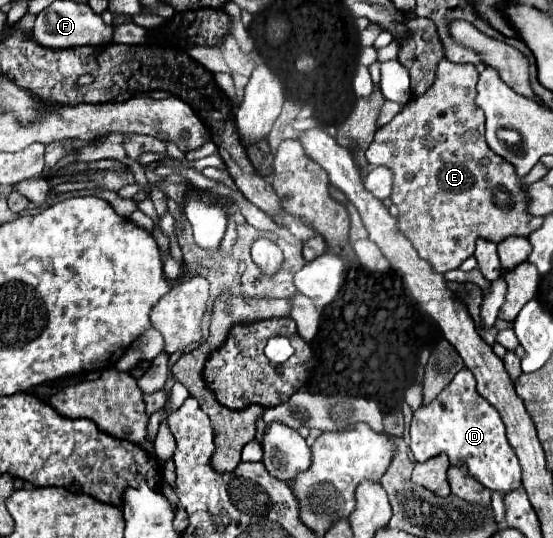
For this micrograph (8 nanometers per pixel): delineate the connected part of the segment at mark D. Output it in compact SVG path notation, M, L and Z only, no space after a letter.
M461 369L427 407L419 407L411 421L411 451L419 463L445 453L449 465L463 465L471 477L491 491L509 493L521 487L521 467L505 437L505 425L493 405L475 389L475 377Z

